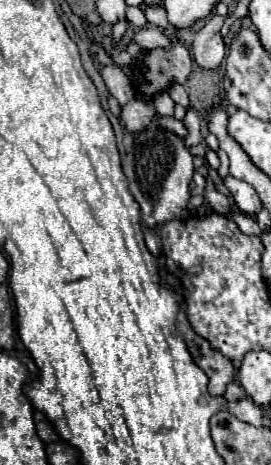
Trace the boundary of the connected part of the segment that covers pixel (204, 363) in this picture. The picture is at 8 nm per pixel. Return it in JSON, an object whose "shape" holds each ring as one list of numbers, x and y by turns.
{"shape":[[192,330,192,342,188,344,188,350,190,350,192,358,196,360,196,364,210,378,208,390,212,392,212,396,224,394,226,386,234,380,234,366,232,366,232,362,226,356,222,356,218,350,214,350,208,344,208,340,198,336,194,330]]}

